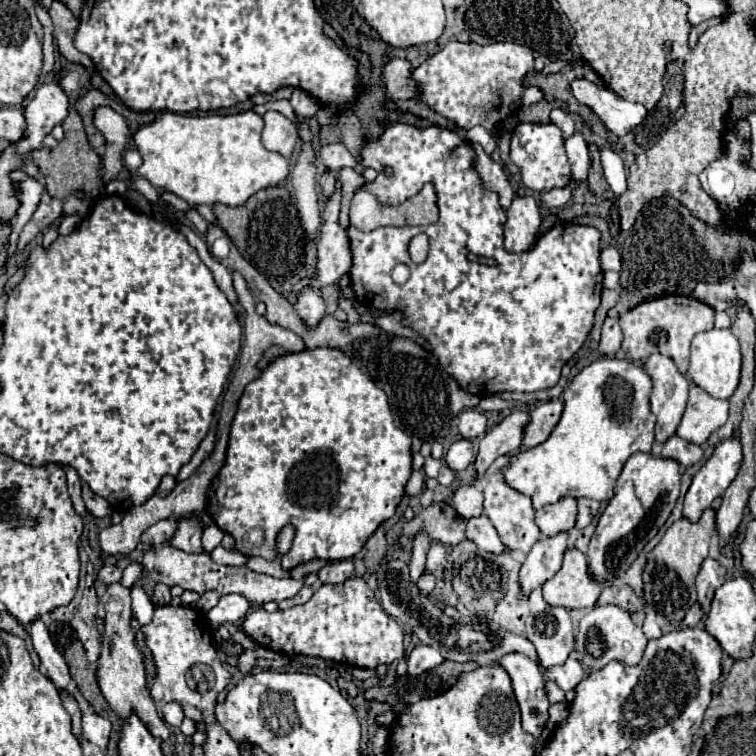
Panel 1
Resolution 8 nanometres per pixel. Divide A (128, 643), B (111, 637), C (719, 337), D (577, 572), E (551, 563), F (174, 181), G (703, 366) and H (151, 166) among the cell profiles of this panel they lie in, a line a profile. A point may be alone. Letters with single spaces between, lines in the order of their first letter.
A B
C G
D
E
F H

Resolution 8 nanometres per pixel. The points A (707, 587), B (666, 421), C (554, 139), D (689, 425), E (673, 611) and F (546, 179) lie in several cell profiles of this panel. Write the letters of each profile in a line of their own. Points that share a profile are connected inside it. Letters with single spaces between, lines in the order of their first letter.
A
B
C F
D
E

